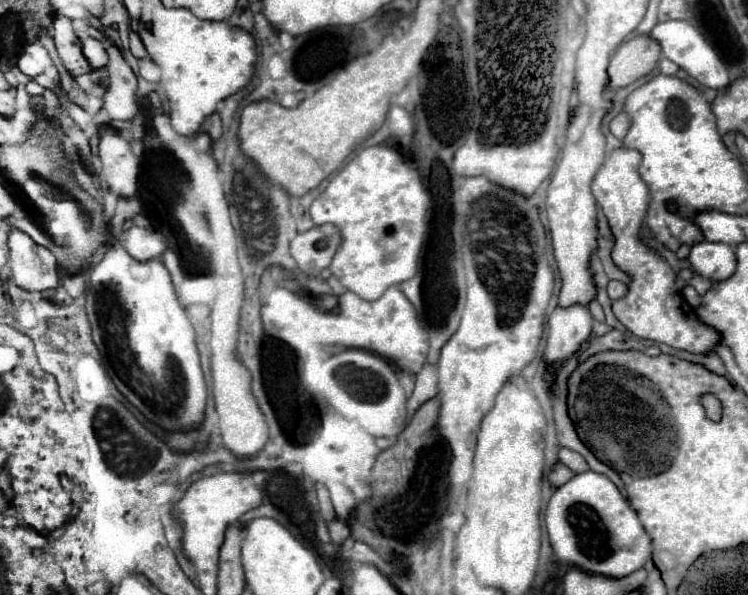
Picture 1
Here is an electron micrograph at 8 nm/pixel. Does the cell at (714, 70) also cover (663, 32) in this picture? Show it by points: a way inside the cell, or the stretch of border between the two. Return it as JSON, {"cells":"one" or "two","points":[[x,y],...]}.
{"cells":"one","points":[[699,43]]}

